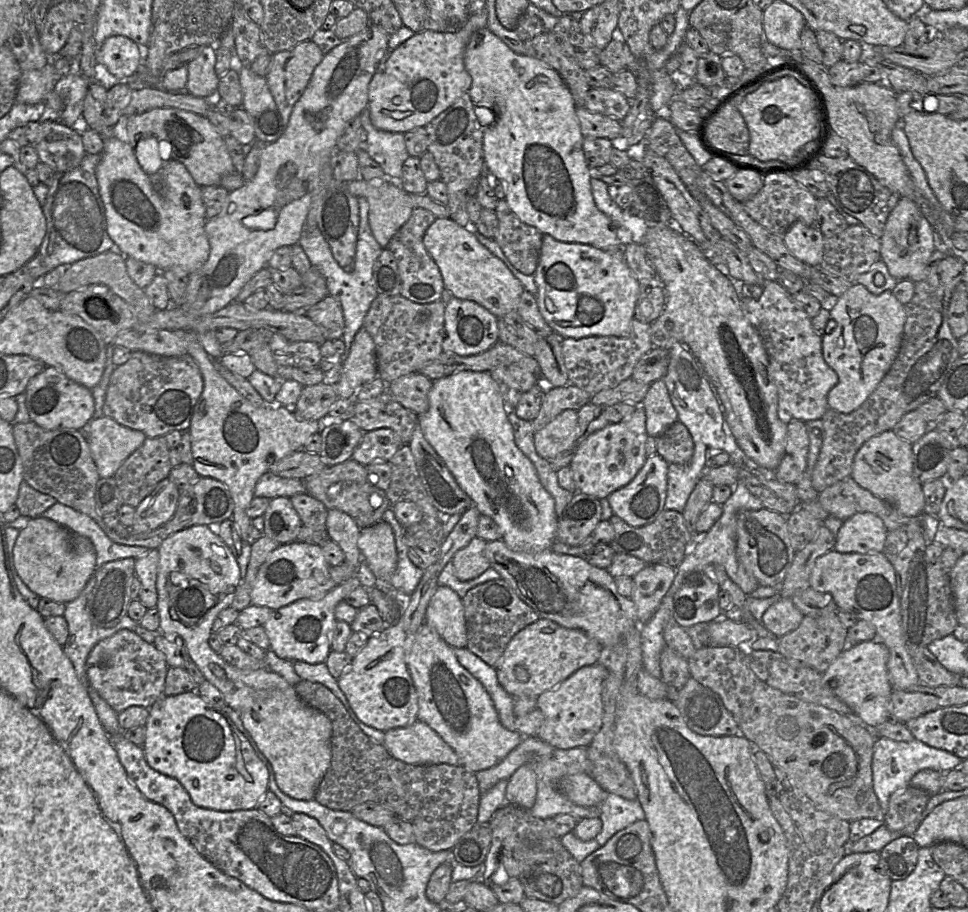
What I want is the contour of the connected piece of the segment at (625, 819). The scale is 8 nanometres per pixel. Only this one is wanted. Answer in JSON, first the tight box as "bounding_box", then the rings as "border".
{"bounding_box":[595,793,645,846],"border":[[[607,793],[600,806],[602,828],[595,840],[603,846],[616,832],[638,820],[645,819],[645,813],[637,799],[628,800],[616,794]]]}

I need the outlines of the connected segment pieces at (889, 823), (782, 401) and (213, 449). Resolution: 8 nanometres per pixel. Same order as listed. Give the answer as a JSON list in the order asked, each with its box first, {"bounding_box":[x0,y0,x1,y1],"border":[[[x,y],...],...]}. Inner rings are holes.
[{"bounding_box":[884,785,930,837],"border":[[[910,785],[897,789],[889,799],[884,824],[892,832],[912,837],[924,819],[923,812],[930,797],[926,791]]]},{"bounding_box":[741,281,838,424],"border":[[[765,281],[759,298],[742,297],[741,304],[746,317],[761,336],[768,355],[768,375],[778,392],[779,419],[785,424],[792,420],[808,422],[822,419],[829,409],[827,395],[837,384],[838,375],[823,358],[822,335],[812,327],[811,318],[777,281]]]},{"bounding_box":[187,340,319,541],"border":[[[198,340],[190,341],[187,354],[197,363],[203,377],[203,391],[188,429],[192,466],[199,476],[214,478],[228,487],[234,502],[231,519],[237,525],[242,540],[247,541],[252,519],[246,514],[246,509],[255,497],[254,489],[258,480],[275,461],[303,449],[307,439],[319,433],[319,423],[299,420],[293,408],[283,405],[253,405],[219,374],[216,361]]]}]

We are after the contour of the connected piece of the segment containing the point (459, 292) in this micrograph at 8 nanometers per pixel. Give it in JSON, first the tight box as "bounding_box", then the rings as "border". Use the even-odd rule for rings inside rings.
{"bounding_box":[423,217,525,317],"border":[[[437,217],[427,228],[423,243],[441,272],[444,288],[449,290],[453,297],[474,301],[496,317],[502,317],[513,310],[517,310],[520,296],[525,290],[524,287],[505,263],[478,241],[471,231],[471,227],[470,229],[462,227],[449,217]]]}

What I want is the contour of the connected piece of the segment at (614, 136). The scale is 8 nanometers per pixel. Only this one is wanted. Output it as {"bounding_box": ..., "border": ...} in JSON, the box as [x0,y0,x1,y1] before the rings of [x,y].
{"bounding_box":[576,107,622,143],"border":[[[586,107],[576,108],[576,116],[584,137],[607,138],[614,143],[619,143],[622,132],[621,121],[591,112]]]}

